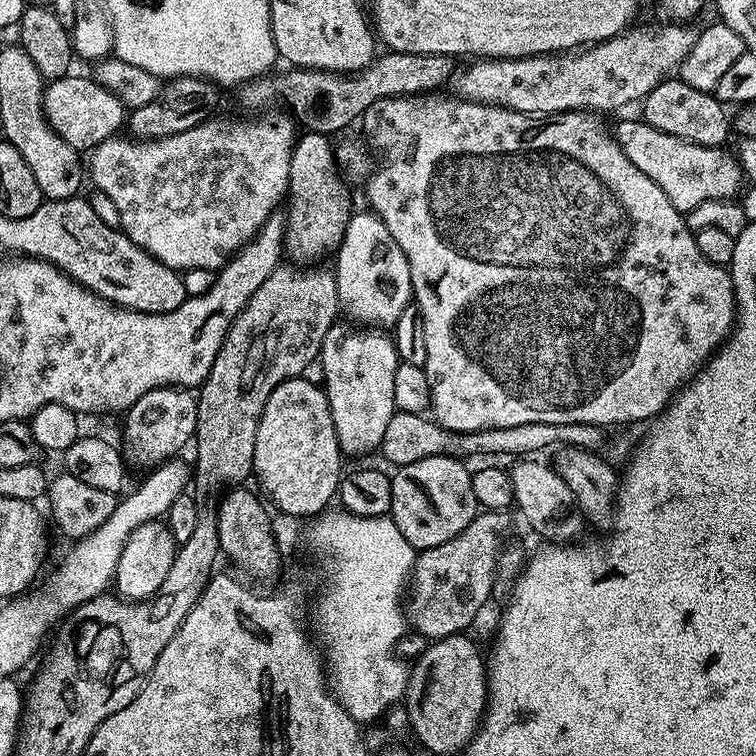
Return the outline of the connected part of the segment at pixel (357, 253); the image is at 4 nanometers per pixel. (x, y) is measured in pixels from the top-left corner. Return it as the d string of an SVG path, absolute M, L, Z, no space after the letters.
M357 211L350 218L346 228L346 234L342 238L339 248L334 253L336 268L336 298L339 307L352 320L360 324L369 324L372 330L395 329L398 318L410 306L413 299L412 283L410 282L410 266L406 262L406 254L402 254L402 246L390 238L390 230L371 211Z

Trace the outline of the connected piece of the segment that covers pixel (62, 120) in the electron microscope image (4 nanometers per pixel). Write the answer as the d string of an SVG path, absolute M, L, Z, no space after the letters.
M69 74L51 81L44 90L44 117L49 126L77 150L91 150L104 140L121 131L120 123L125 123L126 109L120 100L114 98L103 86L97 84L91 75Z

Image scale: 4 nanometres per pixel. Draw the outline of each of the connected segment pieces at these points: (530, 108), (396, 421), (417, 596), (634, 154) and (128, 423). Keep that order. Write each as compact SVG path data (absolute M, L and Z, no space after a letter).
M668 22L665 23L665 28L661 32L655 32L652 28L636 28L633 27L631 30L625 31L623 34L604 40L600 44L591 45L590 50L584 50L581 56L574 56L578 54L545 54L543 56L521 56L519 60L494 60L491 58L481 59L468 73L464 76L464 92L463 95L472 100L479 100L483 103L498 103L501 107L514 108L519 112L534 112L537 114L547 114L549 112L575 112L575 111L591 111L599 112L598 110L616 110L622 108L634 101L636 103L641 101L645 96L656 88L660 81L667 77L669 74L675 73L682 61L686 58L686 54L690 50L690 46L694 46L696 41L697 29L692 26L679 26L677 23Z
M397 411L390 418L389 425L382 436L379 446L380 454L393 467L410 465L412 462L422 461L423 458L448 456L456 459L470 460L472 456L496 456L510 454L512 458L538 454L536 452L555 446L576 446L581 442L582 426L578 423L522 423L520 426L504 428L483 428L478 431L460 432L442 427L439 421L424 414L410 414Z
M481 511L450 542L442 546L423 549L412 563L410 573L410 588L412 584L412 605L407 605L406 620L411 631L420 632L429 641L441 640L444 636L454 636L468 630L472 619L480 612L480 607L488 600L488 595L493 595L495 581L495 564L497 548L501 543L501 537L496 537L496 531L504 524L505 517L498 512Z
M632 120L621 122L616 137L622 146L626 158L654 182L670 198L670 202L682 214L694 210L701 202L711 200L731 200L737 194L740 183L745 183L745 169L741 161L724 152L723 147L707 148L697 144L687 144L685 140L674 138L662 130L643 122L635 124Z
M159 388L150 390L134 402L134 406L128 409L124 420L124 444L122 443L122 452L126 457L127 463L141 464L145 470L151 470L165 460L171 460L177 455L179 448L189 447L190 441L196 435L196 401L197 397L191 391L183 388Z

